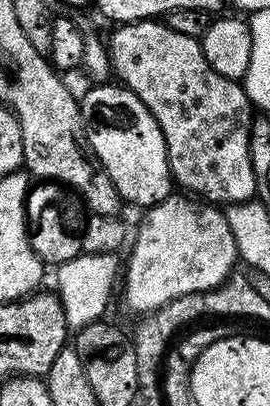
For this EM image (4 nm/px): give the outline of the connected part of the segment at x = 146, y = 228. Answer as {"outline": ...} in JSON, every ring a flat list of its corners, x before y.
{"outline":[[174,192,162,202,149,207,145,214,146,219,143,220,138,235,135,238,133,235,132,245,129,247,130,259,126,258,124,262,128,309,135,310,138,316,145,316,151,310,169,306,177,298,183,298,189,294,205,294,208,290,215,290,230,277,235,269,234,261,237,263,240,255,232,228,228,224,225,213,217,205,207,204,205,201]]}

